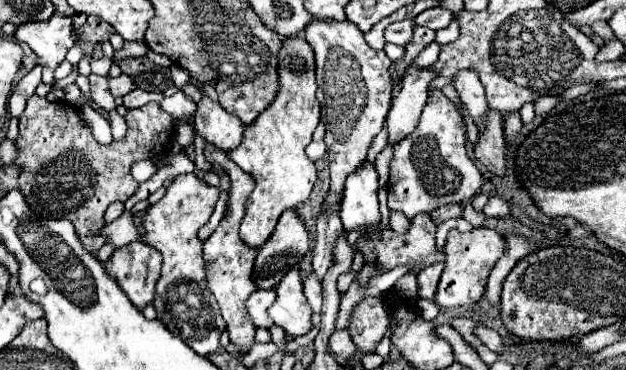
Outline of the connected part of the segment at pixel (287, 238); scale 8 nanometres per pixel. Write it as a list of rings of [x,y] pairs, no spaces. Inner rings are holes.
[[[286,209],[278,219],[270,241],[258,249],[258,257],[254,261],[256,289],[272,289],[288,269],[298,265],[308,251],[308,237],[310,233],[296,211]]]

